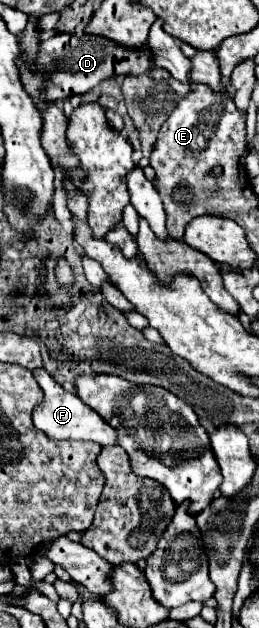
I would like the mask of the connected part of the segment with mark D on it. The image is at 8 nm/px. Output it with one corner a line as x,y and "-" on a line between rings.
58,33
46,41
40,41
40,55
36,55
36,61
28,63
24,55
20,55
20,79
24,79
24,89
32,99
36,99
36,107
40,103
54,103
58,99
68,99
72,95
82,95
96,87
100,81
116,75
142,75
152,67
148,49
124,49
116,43
110,43
108,39
84,35
78,39
70,33

